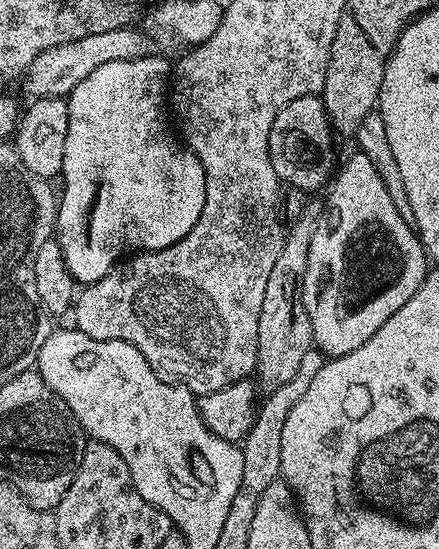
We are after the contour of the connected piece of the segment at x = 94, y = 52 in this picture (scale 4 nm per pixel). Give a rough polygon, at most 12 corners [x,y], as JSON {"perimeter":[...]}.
{"perimeter":[[137,29],[92,32],[26,69],[31,99],[66,98],[96,68],[144,58]]}

